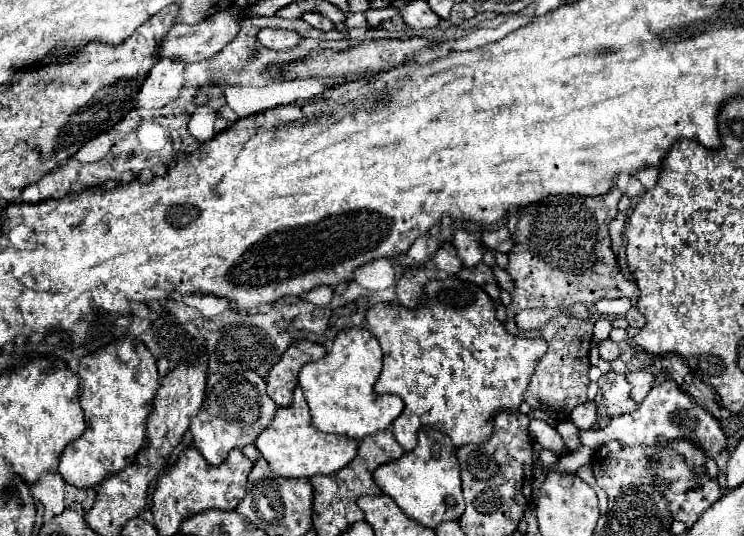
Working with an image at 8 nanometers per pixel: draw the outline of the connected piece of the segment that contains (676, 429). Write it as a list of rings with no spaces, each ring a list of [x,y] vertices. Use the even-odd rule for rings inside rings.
[[[666,380],[660,386],[654,386],[648,396],[644,398],[644,402],[638,406],[636,412],[632,414],[624,414],[618,418],[612,418],[608,426],[600,428],[600,430],[580,430],[578,432],[582,444],[596,448],[596,446],[604,446],[610,440],[620,440],[626,446],[662,446],[666,442],[666,438],[690,438],[696,444],[700,444],[702,448],[706,448],[710,452],[712,458],[718,458],[720,448],[726,444],[726,434],[722,432],[718,420],[708,414],[704,408],[700,408],[674,380]]]

